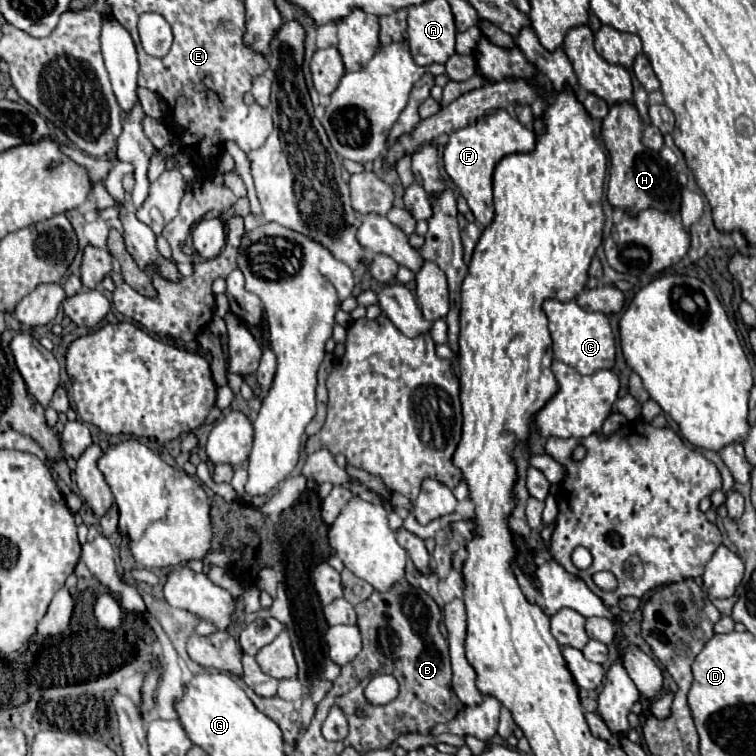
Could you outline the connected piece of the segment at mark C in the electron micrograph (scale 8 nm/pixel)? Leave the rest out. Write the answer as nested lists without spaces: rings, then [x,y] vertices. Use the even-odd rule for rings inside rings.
[[[547,300],[543,310],[549,318],[549,332],[553,338],[553,354],[557,360],[569,364],[581,374],[595,374],[599,370],[609,370],[615,364],[615,334],[611,330],[609,318],[603,312],[585,312],[575,300],[559,302]]]

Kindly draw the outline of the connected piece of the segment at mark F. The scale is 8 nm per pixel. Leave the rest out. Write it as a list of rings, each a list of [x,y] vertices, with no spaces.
[[[499,108],[491,116],[479,120],[477,124],[465,126],[449,136],[443,152],[445,170],[467,200],[475,220],[481,226],[491,226],[493,222],[493,172],[495,166],[509,154],[529,154],[535,150],[535,134],[527,130],[517,118],[511,118],[505,108]]]

